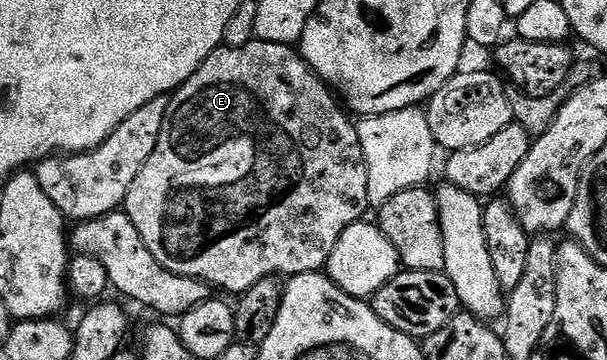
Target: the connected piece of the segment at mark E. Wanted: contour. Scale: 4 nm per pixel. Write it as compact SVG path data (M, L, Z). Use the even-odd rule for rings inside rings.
M255 38L246 46L216 48L202 62L202 66L198 66L196 73L171 93L166 118L162 122L162 134L158 134L158 146L154 146L154 154L146 158L146 166L138 170L138 178L134 178L130 194L126 194L122 205L123 212L130 222L134 222L138 234L142 234L146 250L150 250L150 254L154 254L154 258L158 258L166 270L176 276L204 280L213 289L221 288L224 292L235 294L250 290L254 282L262 282L262 278L267 276L291 278L327 269L330 254L334 246L338 246L338 238L342 238L342 230L351 224L361 223L365 219L364 211L369 211L369 208L368 171L353 117L342 107L333 89L317 76L293 45Z

